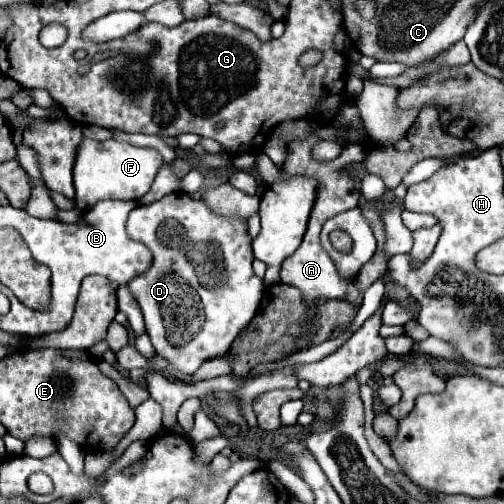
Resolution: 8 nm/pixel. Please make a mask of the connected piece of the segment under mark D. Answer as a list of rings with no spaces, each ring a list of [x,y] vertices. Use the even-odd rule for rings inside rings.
[[[173,192],[153,204],[137,206],[129,214],[127,236],[131,240],[143,242],[153,252],[151,270],[131,280],[129,290],[141,306],[147,334],[159,356],[163,356],[177,372],[193,374],[205,360],[225,354],[237,334],[255,316],[265,290],[263,280],[255,276],[251,266],[255,258],[251,250],[253,240],[247,234],[247,220],[239,220],[239,216],[219,216],[201,198],[193,198],[185,192]],[[199,244],[205,244],[207,266],[201,266],[203,260],[199,260]]]

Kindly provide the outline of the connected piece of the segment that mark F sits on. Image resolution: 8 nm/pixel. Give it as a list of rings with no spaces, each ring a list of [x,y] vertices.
[[[85,138],[77,152],[77,160],[73,168],[77,208],[87,210],[91,204],[105,198],[139,200],[143,194],[149,192],[161,166],[163,166],[163,158],[155,148],[141,148],[117,140],[97,142]]]

